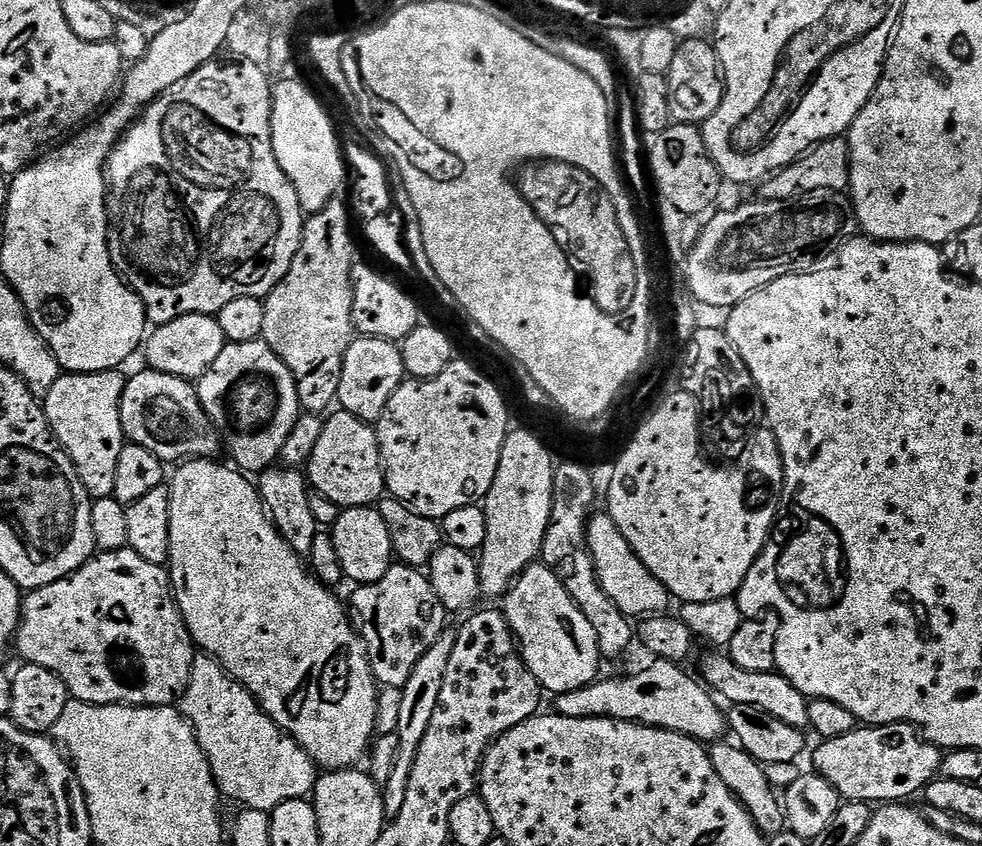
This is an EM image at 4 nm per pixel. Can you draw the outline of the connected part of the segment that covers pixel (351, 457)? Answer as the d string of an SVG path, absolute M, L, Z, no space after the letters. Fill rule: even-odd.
M333 411L324 420L322 438L318 438L318 446L314 446L314 454L308 459L306 476L315 491L339 504L341 509L375 505L386 492L375 427L346 411Z

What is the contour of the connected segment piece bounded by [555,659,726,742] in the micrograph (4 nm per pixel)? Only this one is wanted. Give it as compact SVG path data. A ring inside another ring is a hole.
M653 659L651 663L652 665L650 665L649 668L644 668L641 672L634 673L633 676L616 676L613 680L604 680L605 678L600 678L597 679L594 684L587 684L585 688L579 688L573 692L561 692L555 697L555 711L559 713L559 715L565 716L566 718L610 718L611 720L631 720L637 724L649 724L652 728L665 728L671 732L681 732L684 736L693 736L696 740L701 742L719 741L721 737L723 737L720 735L722 735L723 732L726 732L726 716L722 711L722 708L720 712L719 706L715 704L717 701L714 699L713 693L709 691L709 689L705 687L705 685L701 683L697 677L696 681L694 677L687 676L687 674L684 673L685 669L681 667L681 665L671 664L669 660L658 659Z

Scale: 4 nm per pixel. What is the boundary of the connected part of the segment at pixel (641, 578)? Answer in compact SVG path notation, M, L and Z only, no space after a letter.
M607 514L593 515L588 521L588 549L594 558L594 566L598 578L602 582L602 590L614 598L614 606L622 610L630 618L658 616L669 611L670 593L658 577L638 558L638 554L626 542L622 530Z

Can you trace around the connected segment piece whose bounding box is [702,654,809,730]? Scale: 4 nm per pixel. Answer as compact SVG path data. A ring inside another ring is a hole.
M721 654L721 656L708 656L705 658L702 680L717 697L725 696L729 705L758 706L762 710L766 710L766 714L774 714L774 718L782 718L782 722L790 722L790 726L801 730L809 727L809 697L803 696L785 676L780 675L775 670L771 672L747 672L738 667L732 661L731 656Z

